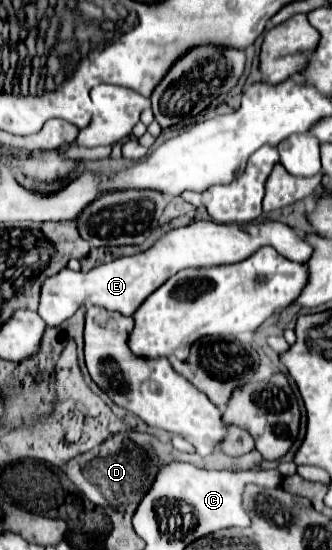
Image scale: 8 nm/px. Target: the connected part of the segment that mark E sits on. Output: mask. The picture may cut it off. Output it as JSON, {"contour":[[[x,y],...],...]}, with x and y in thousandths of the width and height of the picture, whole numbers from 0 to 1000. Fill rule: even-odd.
{"contour":[[[596,400],[554,415],[512,418],[458,451],[410,465],[373,465],[373,469],[301,480],[277,487],[271,495],[217,495],[211,487],[193,487],[187,495],[175,495],[169,502],[133,513],[114,575],[139,585],[139,593],[187,589],[247,556],[307,556],[319,564],[398,575],[416,564],[416,556],[530,495],[554,487],[729,476],[753,469],[789,447],[819,447],[831,451],[837,462],[867,465],[867,473],[910,476],[910,480],[922,480],[934,465],[946,462],[946,451],[922,440],[922,433],[886,425],[880,415],[843,404],[651,407],[639,400]]]}

